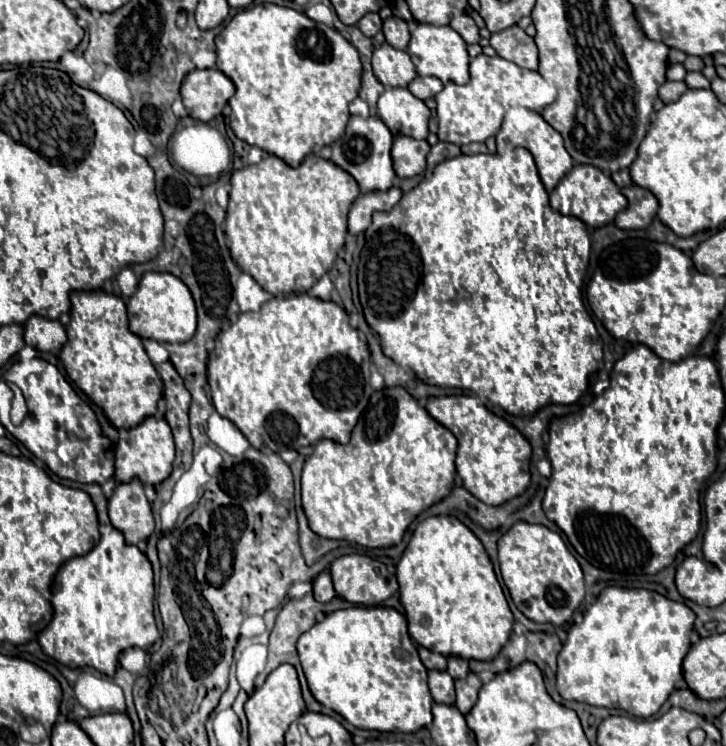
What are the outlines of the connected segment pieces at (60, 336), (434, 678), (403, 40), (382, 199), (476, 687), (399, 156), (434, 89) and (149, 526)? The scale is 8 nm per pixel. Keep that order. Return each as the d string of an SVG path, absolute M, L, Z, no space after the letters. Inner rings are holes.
M30 316L24 322L24 340L36 350L58 350L66 342L66 330L60 320L48 320L44 316Z
M430 670L428 684L434 702L454 704L454 678L448 676L446 670Z
M396 16L386 18L384 24L382 24L382 34L384 34L386 42L392 44L394 48L406 50L408 40L410 40L410 30L408 30L408 24L402 18L396 18Z
M390 188L382 194L380 192L360 194L348 214L348 232L350 234L364 232L370 226L374 212L390 210L396 202L398 202L398 188Z
M468 672L464 680L456 680L456 708L466 714L478 698L478 692L482 688L482 680L476 672Z
M398 136L392 146L396 174L408 178L424 172L428 152L430 144L426 140L412 140L410 136Z
M416 76L410 84L408 84L408 90L420 98L420 100L426 100L426 98L432 98L436 96L440 90L442 90L442 82L434 76Z
M130 480L114 488L108 514L110 522L124 534L128 544L138 544L138 540L146 540L154 532L152 508L140 480Z

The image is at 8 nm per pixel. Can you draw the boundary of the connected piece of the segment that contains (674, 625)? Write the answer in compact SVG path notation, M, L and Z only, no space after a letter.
M608 586L586 610L584 620L568 629L564 648L558 654L556 690L564 700L576 700L592 706L620 708L636 718L654 716L668 700L676 682L682 680L682 660L690 650L690 632L696 614L682 602L674 602L654 590Z

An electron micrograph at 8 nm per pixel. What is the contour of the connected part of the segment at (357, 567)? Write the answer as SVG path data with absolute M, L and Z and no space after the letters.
M346 554L340 556L332 562L330 566L332 572L332 580L334 580L334 588L336 594L352 604L360 604L360 606L376 606L380 602L384 602L386 598L390 598L392 594L398 592L398 582L396 576L388 572L388 568L370 556L362 556L362 554Z

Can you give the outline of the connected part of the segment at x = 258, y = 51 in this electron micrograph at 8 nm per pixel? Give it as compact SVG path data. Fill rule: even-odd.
M256 4L238 10L224 26L220 36L216 36L216 54L218 70L236 86L236 94L230 98L230 128L240 140L286 160L292 168L298 168L304 156L320 152L322 146L330 146L344 134L350 118L348 104L360 90L362 62L356 48L352 48L352 44L348 44L348 40L334 28L310 20L300 10L278 4Z

